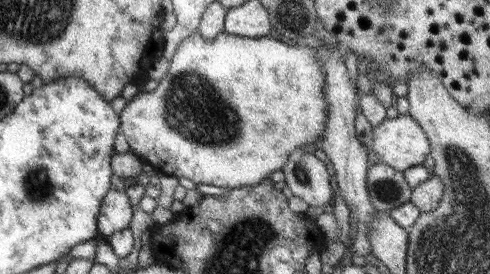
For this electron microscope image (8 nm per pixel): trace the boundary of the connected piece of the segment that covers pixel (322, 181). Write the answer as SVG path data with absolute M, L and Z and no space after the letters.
M302 147L291 153L282 170L293 196L299 196L308 206L328 209L335 193L329 183L332 177L330 170L323 161Z

